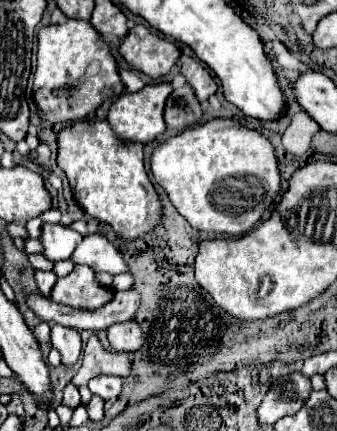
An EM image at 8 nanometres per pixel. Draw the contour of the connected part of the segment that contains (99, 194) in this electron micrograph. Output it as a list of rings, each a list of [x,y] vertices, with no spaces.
[[[103,120],[75,122],[59,132],[57,164],[67,174],[73,196],[93,218],[107,222],[123,240],[137,240],[163,222],[163,204],[143,166],[143,146],[123,144]]]

